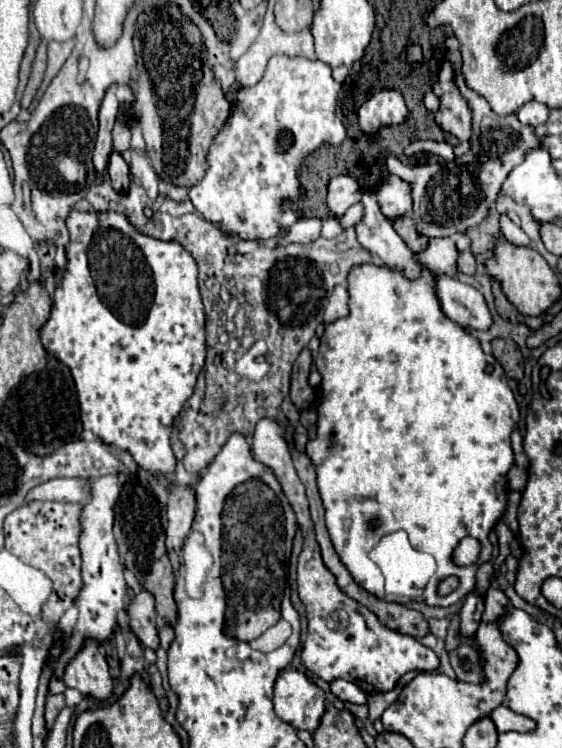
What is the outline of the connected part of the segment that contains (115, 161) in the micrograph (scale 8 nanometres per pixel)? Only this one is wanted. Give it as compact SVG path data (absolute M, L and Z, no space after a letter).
M112 151L110 153L110 159L108 159L108 175L112 179L112 187L116 191L126 191L128 189L128 163L124 161L124 157L118 153L118 151Z

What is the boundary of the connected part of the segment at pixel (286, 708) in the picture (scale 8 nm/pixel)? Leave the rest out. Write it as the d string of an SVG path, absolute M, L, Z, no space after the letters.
M286 667L274 683L276 715L296 729L314 731L324 713L324 691L314 685L306 673Z

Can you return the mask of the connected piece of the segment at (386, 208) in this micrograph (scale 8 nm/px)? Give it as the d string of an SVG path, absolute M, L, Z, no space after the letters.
M394 176L383 181L378 189L378 203L382 213L388 219L396 219L398 215L404 215L412 207L410 199L410 183L406 183Z

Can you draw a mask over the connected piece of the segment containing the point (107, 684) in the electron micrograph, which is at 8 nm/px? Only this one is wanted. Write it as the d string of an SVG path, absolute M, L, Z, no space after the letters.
M86 639L82 649L70 659L64 671L64 683L78 689L82 695L92 695L96 699L106 699L112 693L112 677L108 673L108 663L100 643Z

